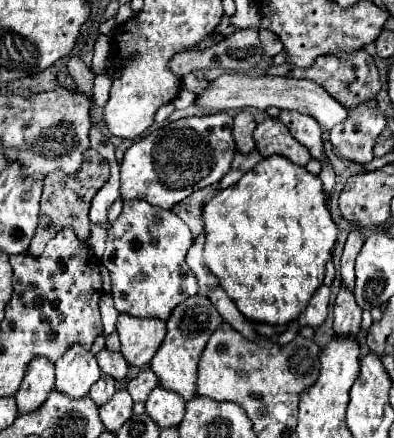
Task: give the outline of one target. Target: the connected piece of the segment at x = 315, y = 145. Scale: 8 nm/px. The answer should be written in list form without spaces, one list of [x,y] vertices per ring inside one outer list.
[[[283,109],[277,119],[283,121],[283,125],[289,127],[291,135],[301,145],[305,145],[315,159],[321,161],[321,157],[323,157],[323,139],[321,139],[321,133],[323,131],[321,131],[319,123],[313,117],[303,115],[303,113],[291,113],[291,111]]]

